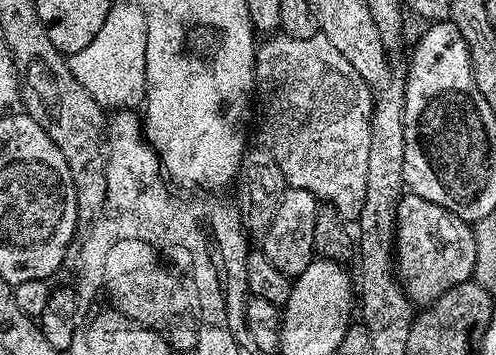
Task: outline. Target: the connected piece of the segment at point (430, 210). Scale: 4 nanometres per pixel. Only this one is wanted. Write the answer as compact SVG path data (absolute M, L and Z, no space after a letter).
M412 194L402 195L397 203L397 234L395 237L395 271L409 297L417 306L428 306L439 299L447 290L473 279L477 238L474 229L466 221L460 220L443 206L427 202Z

